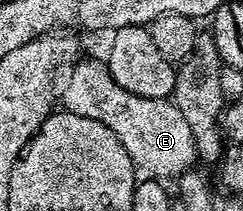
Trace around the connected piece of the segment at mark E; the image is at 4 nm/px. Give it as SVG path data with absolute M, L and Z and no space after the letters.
M83 60L71 67L70 84L60 92L60 102L65 111L102 122L126 147L137 169L151 177L160 180L178 178L195 165L193 162L198 157L194 136L175 101L131 94L114 81L105 61Z

